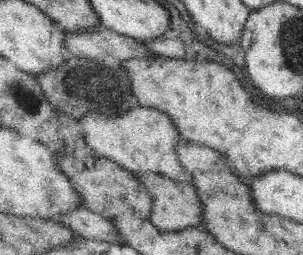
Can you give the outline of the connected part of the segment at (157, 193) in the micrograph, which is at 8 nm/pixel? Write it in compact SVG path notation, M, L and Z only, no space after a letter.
M133 172L133 174L148 188L153 207L149 220L161 230L185 230L190 227L203 228L204 210L193 183L183 183L165 177L160 173Z

